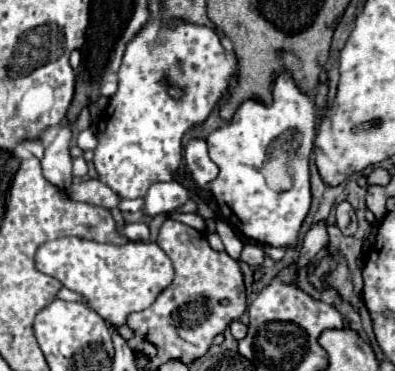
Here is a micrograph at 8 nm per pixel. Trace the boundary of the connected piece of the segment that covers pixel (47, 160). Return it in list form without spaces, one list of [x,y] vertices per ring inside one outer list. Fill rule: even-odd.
[[[63,125],[55,135],[55,139],[45,147],[45,155],[41,159],[43,177],[61,189],[67,189],[73,179],[71,173],[73,159],[69,155],[69,143],[71,143],[71,129]]]

